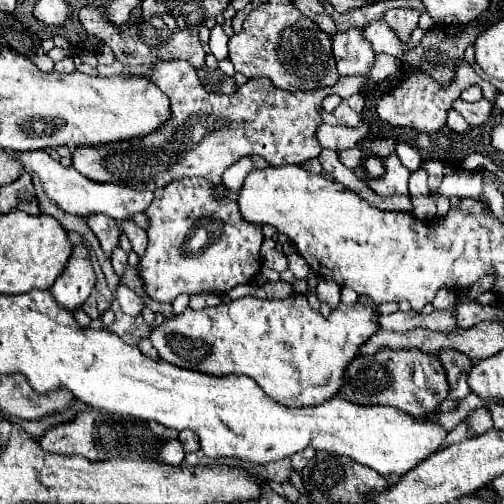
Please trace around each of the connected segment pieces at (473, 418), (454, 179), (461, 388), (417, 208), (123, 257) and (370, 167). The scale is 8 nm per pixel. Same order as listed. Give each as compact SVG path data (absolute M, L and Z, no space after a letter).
M477 408L477 410L473 410L473 412L467 416L467 422L469 422L469 426L471 426L471 430L473 430L475 434L483 434L483 432L487 432L487 430L493 428L493 420L491 420L487 408Z
M455 172L455 174L447 174L441 182L441 186L437 188L439 194L443 196L473 196L473 198L483 198L483 180L479 178L479 172Z
M465 374L465 376L461 376L461 378L459 378L457 386L451 390L451 398L453 398L453 400L461 400L461 398L465 398L469 392L471 392L471 388L469 388L467 374Z
M411 196L411 204L413 204L413 214L421 220L433 220L435 216L431 216L435 204L431 196Z
M115 248L115 252L111 254L111 262L113 262L115 274L121 278L125 274L125 268L127 268L127 254L121 248Z
M367 156L365 162L363 162L363 166L365 166L369 178L381 178L383 172L385 172L383 162L381 162L381 158L377 158L377 156Z

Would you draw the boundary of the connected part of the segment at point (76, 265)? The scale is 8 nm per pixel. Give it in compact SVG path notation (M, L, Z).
M83 244L73 246L73 254L69 258L67 268L55 280L55 288L51 294L59 306L73 312L83 306L95 286L95 270L89 258L89 252Z

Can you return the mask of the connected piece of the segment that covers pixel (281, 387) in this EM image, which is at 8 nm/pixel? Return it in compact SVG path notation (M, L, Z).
M293 294L285 300L263 300L255 296L237 298L229 304L213 308L193 310L187 308L183 314L167 318L151 332L151 342L159 356L169 364L205 372L211 376L245 374L257 380L265 394L287 406L313 406L333 398L341 388L341 376L349 360L355 358L359 346L377 332L377 312L363 304L339 304L337 310L325 320L315 312L303 294Z

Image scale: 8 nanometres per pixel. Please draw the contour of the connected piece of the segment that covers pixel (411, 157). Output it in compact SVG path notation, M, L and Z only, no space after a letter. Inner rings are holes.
M397 142L397 144L395 144L395 154L401 158L401 162L403 162L411 172L421 164L419 152L417 152L415 148L411 148L409 144L405 144L405 142Z

